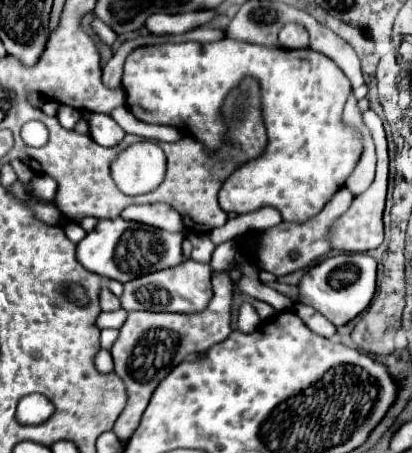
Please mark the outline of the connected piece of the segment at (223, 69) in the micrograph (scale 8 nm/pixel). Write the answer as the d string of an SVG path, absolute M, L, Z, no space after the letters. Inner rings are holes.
M225 37L219 41L201 44L165 43L165 45L145 45L135 49L123 67L123 89L129 111L145 123L155 125L171 125L205 145L207 151L219 149L219 145L227 139L227 123L223 123L223 103L225 97L241 83L243 77L253 77L261 89L261 109L265 117L267 129L267 147L257 157L241 165L235 173L227 177L219 191L219 205L227 213L251 213L263 205L271 205L279 209L283 221L305 223L315 217L325 203L345 185L347 177L355 169L361 151L363 151L363 135L355 127L345 127L341 115L345 101L351 93L351 83L347 75L325 55L313 49L281 49L281 47L263 47L240 42ZM141 63L149 63L153 69L143 75Z

